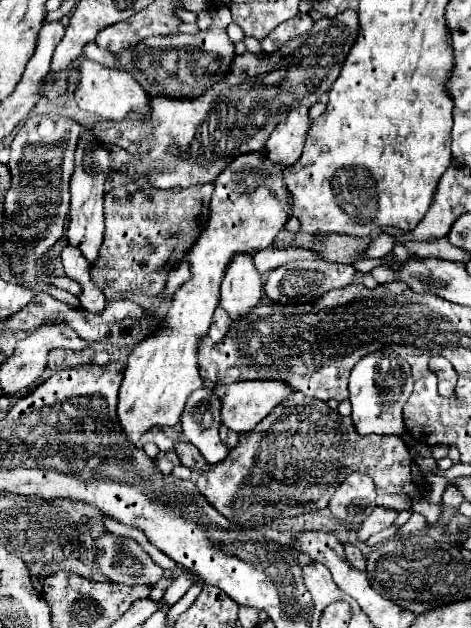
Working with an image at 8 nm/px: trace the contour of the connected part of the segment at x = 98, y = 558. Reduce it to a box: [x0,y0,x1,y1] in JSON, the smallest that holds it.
[94,534,164,586]

